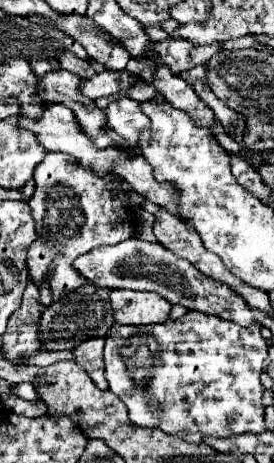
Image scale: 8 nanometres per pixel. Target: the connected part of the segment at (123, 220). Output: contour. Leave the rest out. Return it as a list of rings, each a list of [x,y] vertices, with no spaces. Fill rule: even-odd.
[[[49,152],[45,156],[45,160],[37,164],[33,180],[35,180],[35,194],[31,196],[29,206],[31,206],[31,214],[35,218],[37,242],[33,242],[33,246],[29,246],[29,250],[27,250],[27,268],[29,268],[29,276],[33,278],[33,282],[37,286],[41,282],[47,282],[51,288],[51,298],[57,300],[71,290],[91,284],[91,282],[85,282],[85,278],[81,278],[81,274],[77,274],[77,270],[73,270],[73,262],[81,254],[87,254],[89,250],[93,250],[97,246],[117,244],[127,238],[133,238],[137,234],[137,222],[135,222],[135,212],[127,206],[129,192],[125,190],[125,180],[115,170],[109,170],[109,174],[105,174],[105,178],[101,178],[93,168],[77,166],[77,162],[73,162],[73,158],[69,158],[67,154]],[[111,184],[119,186],[119,194],[113,194],[109,190]]]

